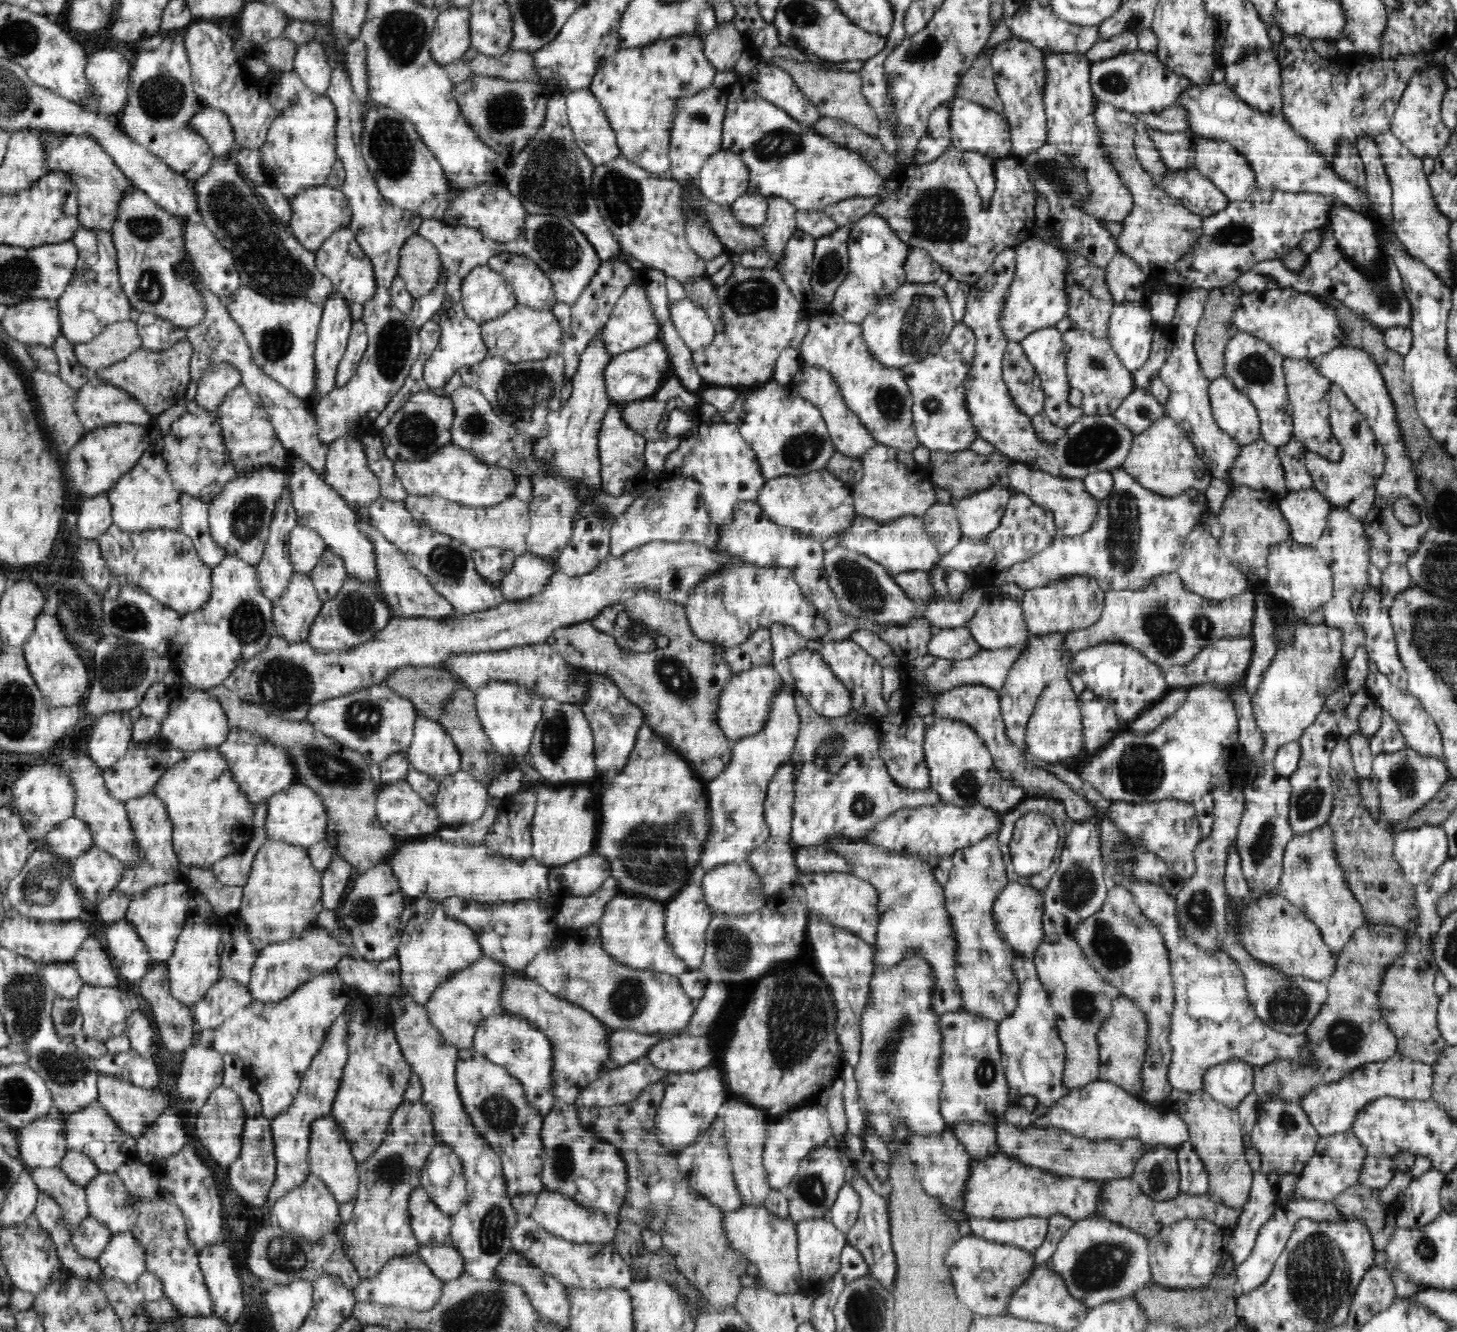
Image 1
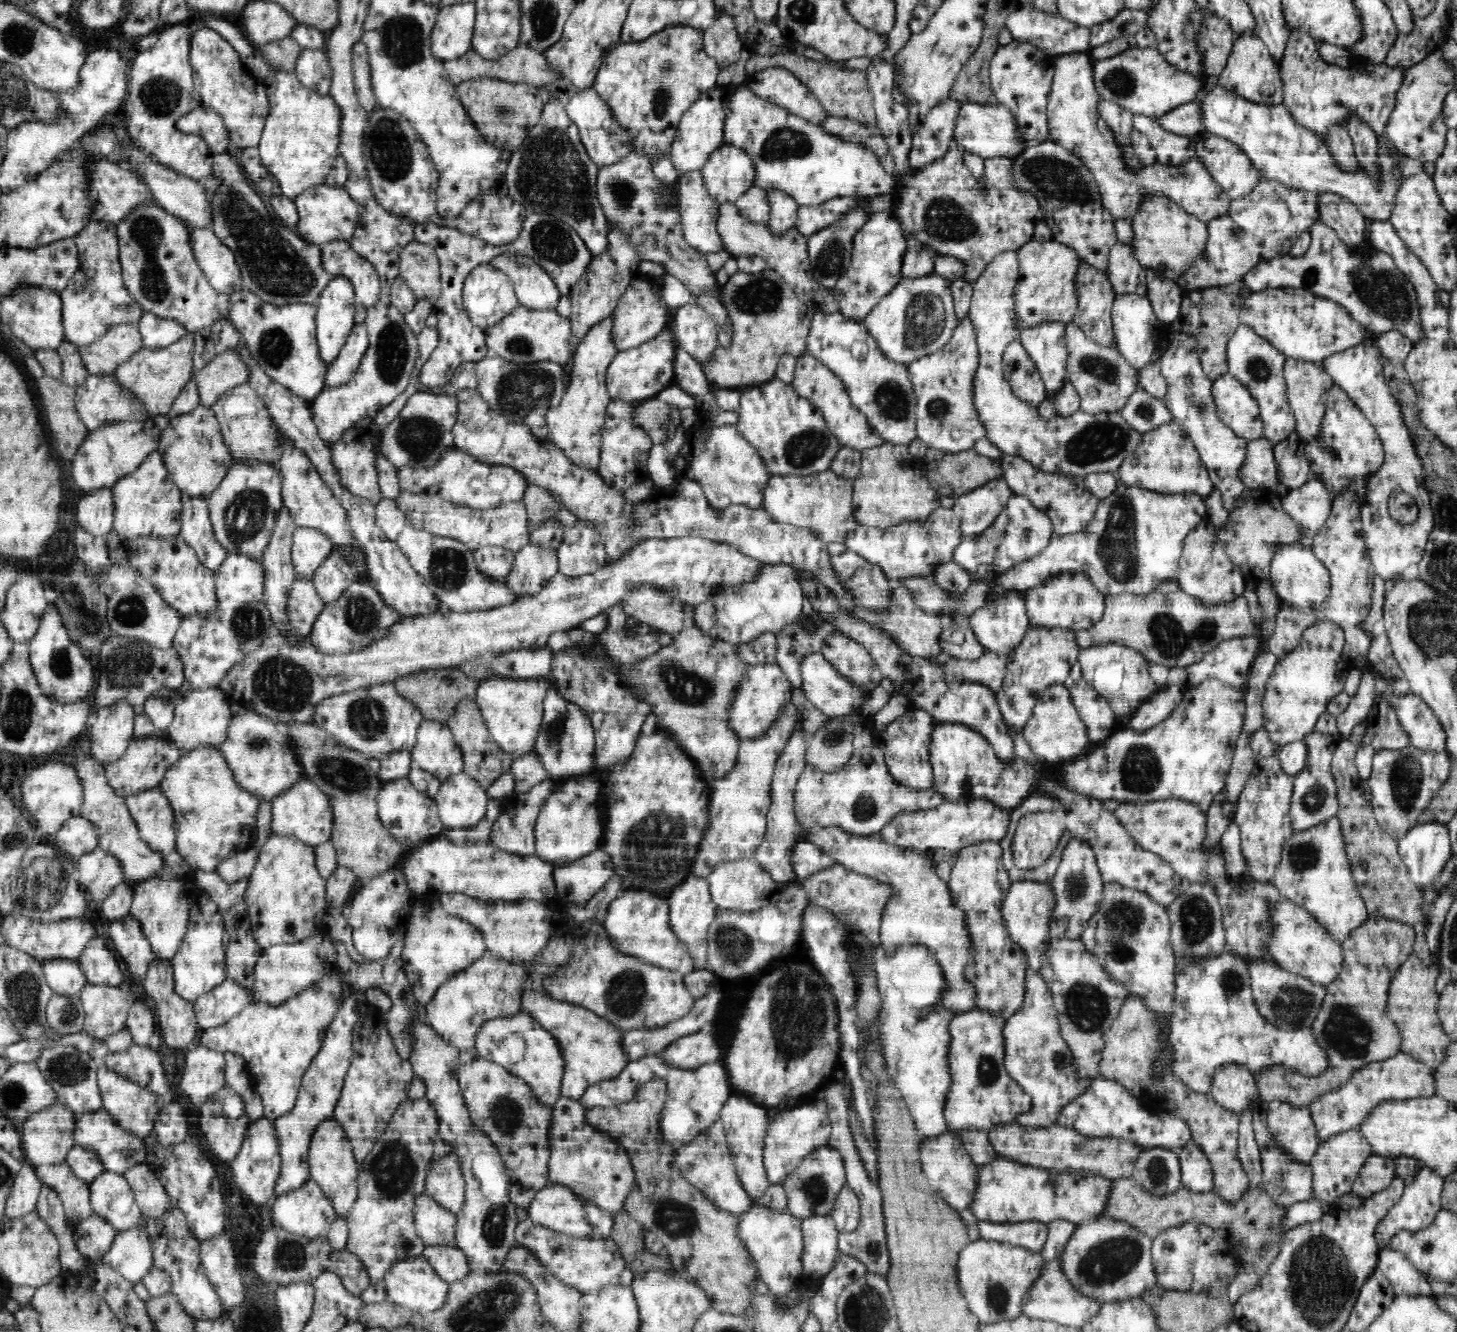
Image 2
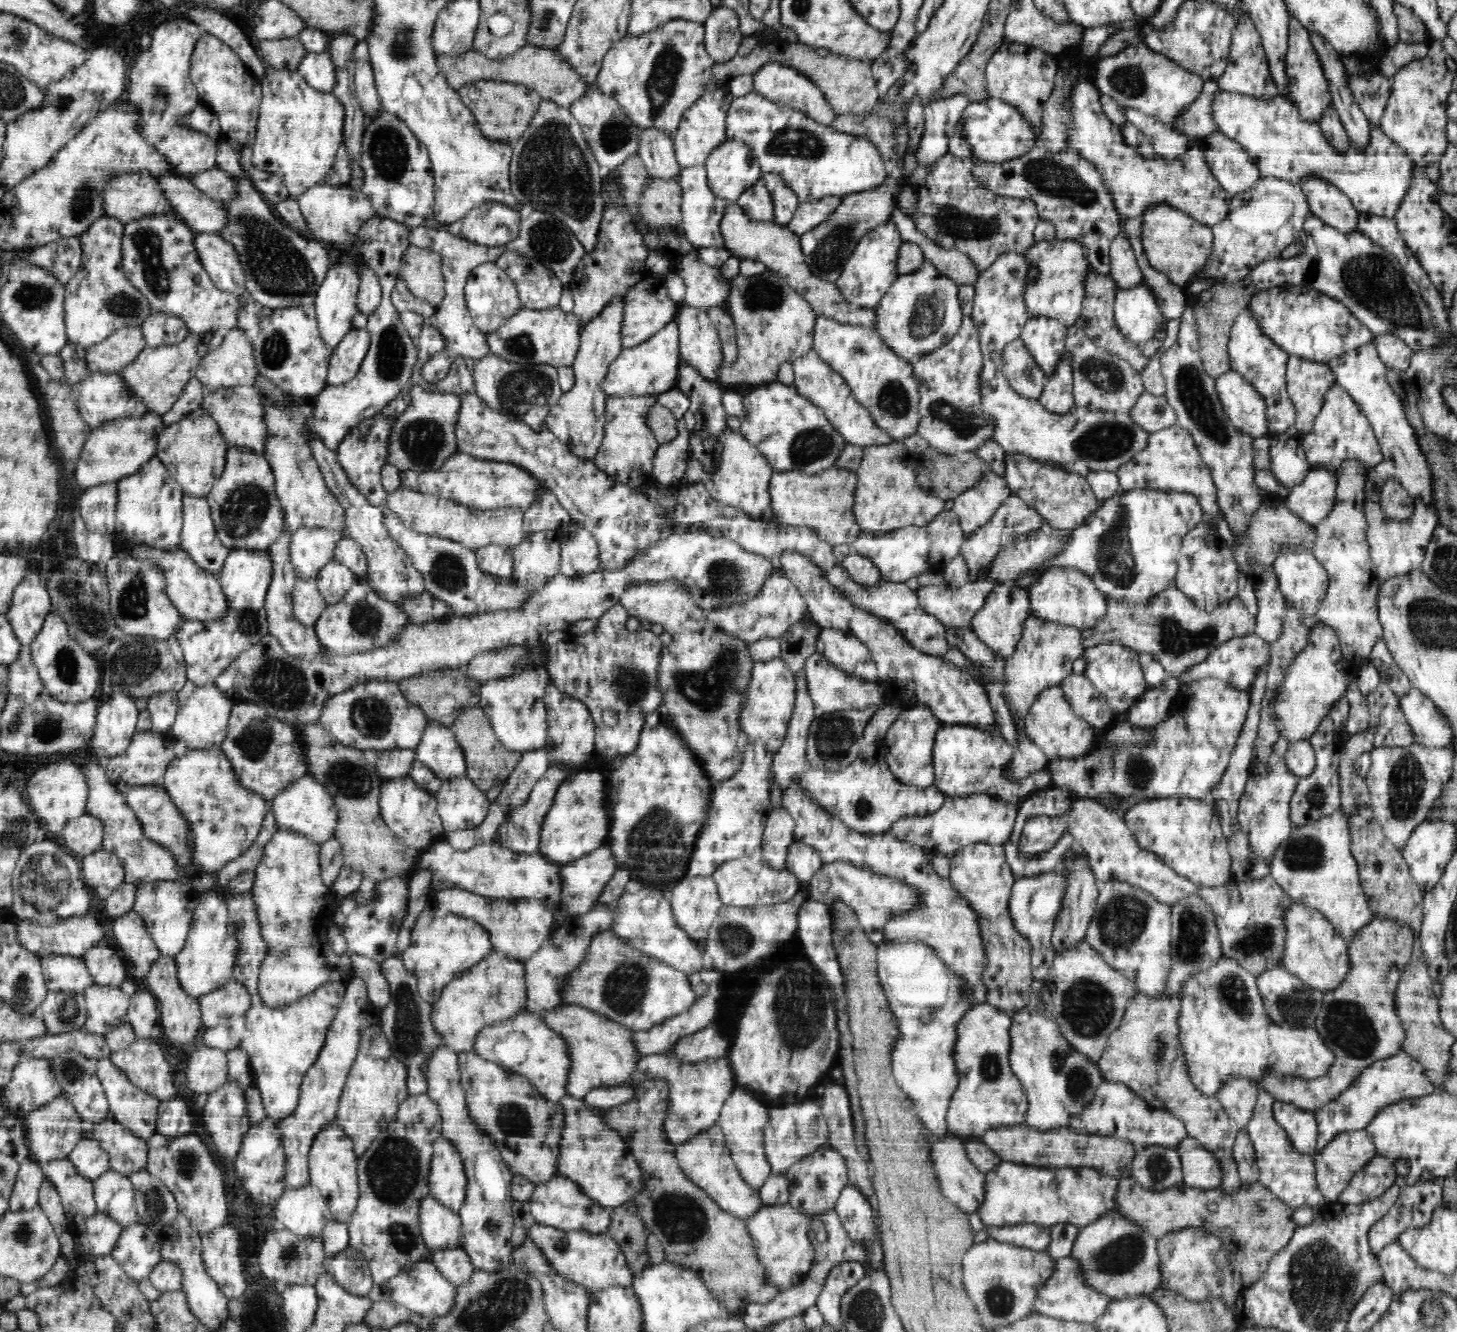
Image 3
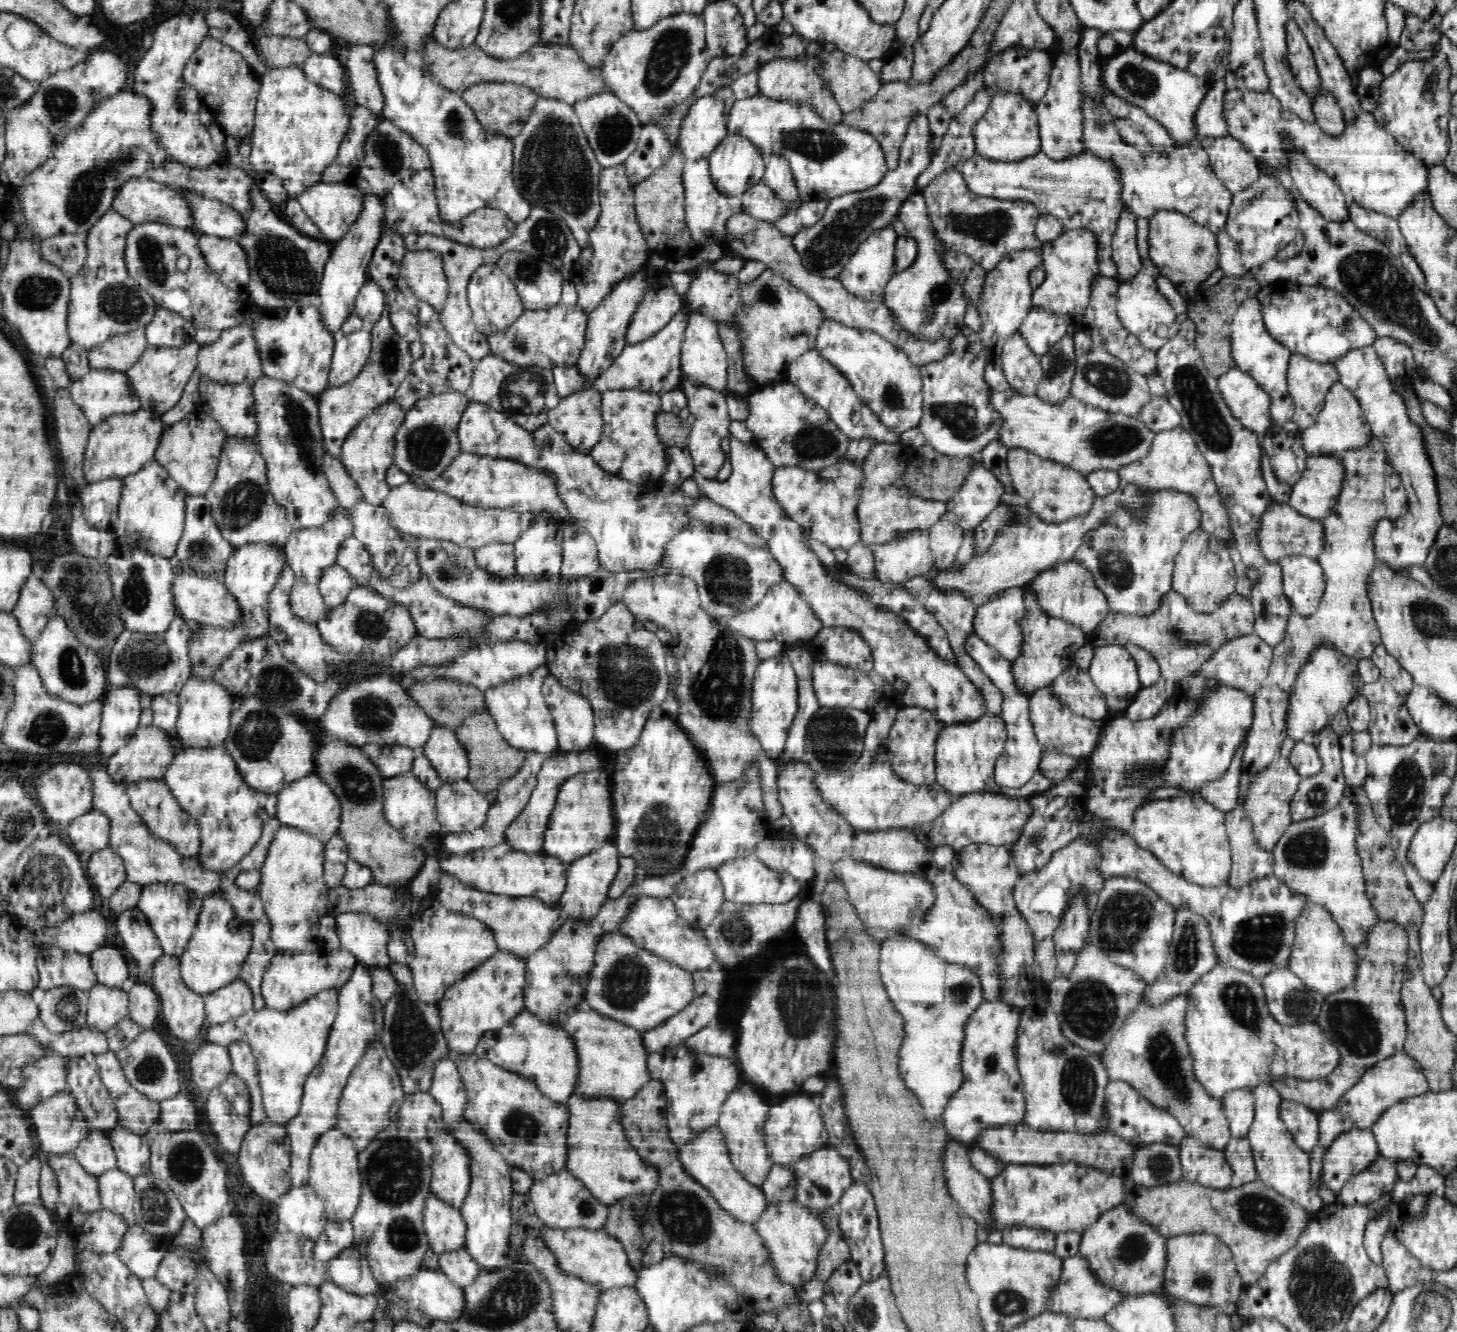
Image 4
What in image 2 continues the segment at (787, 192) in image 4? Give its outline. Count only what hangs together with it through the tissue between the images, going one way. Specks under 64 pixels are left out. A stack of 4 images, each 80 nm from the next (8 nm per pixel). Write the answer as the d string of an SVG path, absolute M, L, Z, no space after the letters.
M777 188L768 189L767 197L770 212L766 224L770 226L770 229L780 235L795 227L799 204L788 194Z

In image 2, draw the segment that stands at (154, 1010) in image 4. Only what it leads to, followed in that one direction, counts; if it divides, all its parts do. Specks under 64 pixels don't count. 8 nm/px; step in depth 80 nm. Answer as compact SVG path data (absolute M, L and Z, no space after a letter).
M135 998L133 1006L127 1014L125 1026L131 1032L133 1044L144 1047L150 1046L150 1038L157 1031L154 1013L150 1006L138 998Z

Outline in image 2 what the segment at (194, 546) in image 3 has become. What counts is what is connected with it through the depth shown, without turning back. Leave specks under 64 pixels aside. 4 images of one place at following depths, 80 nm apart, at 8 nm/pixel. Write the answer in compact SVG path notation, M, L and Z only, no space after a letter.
M182 493L181 531L179 536L194 549L198 561L217 572L229 552L216 540L206 498Z

